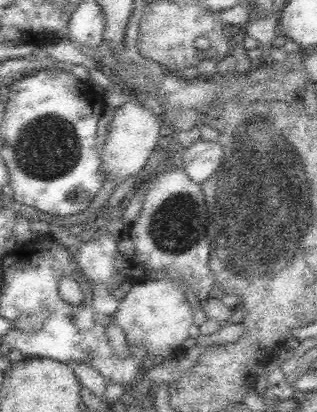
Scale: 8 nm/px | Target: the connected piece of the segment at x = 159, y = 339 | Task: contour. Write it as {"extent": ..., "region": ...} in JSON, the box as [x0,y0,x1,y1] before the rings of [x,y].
{"extent":[111,276,193,360],"region":[[[152,276],[144,283],[133,283],[132,289],[119,300],[119,306],[111,323],[124,331],[130,347],[145,349],[152,360],[171,358],[172,352],[180,350],[190,334],[193,314],[176,281],[164,276]]]}

